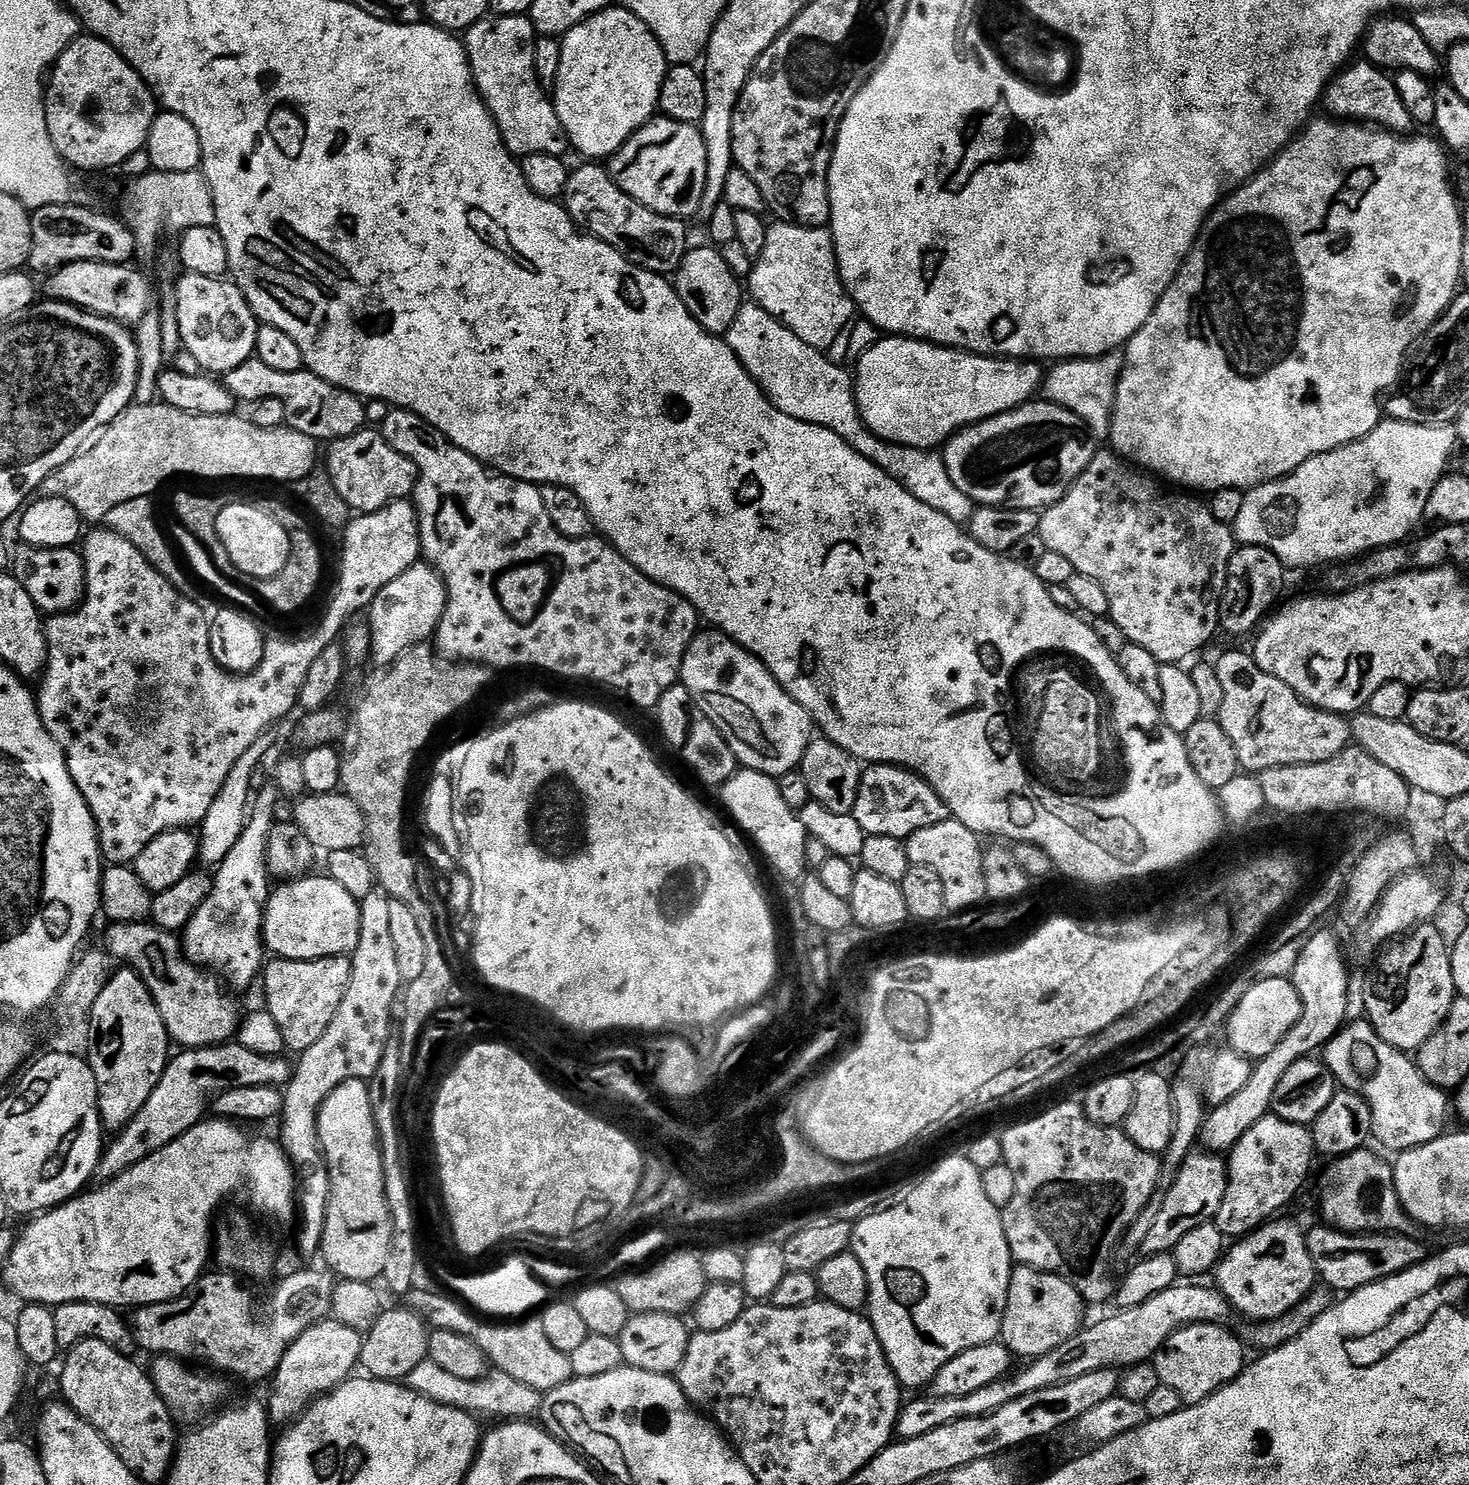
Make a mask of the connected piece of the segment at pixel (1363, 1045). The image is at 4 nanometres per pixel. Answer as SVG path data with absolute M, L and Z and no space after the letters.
M1367 1019L1345 1025L1325 1045L1322 1058L1337 1085L1365 1101L1371 1112L1371 1137L1391 1154L1420 1148L1445 1133L1446 1120L1452 1112L1449 1095L1433 1087L1407 1053L1382 1044Z

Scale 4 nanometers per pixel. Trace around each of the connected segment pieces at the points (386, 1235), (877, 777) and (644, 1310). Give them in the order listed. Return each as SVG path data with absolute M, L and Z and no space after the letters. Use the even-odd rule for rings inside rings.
M351 1080L338 1086L338 1090L322 1102L316 1130L330 1178L319 1255L324 1256L329 1264L327 1267L340 1280L379 1281L390 1254L392 1219L384 1193L386 1160L380 1151L376 1123L370 1110L368 1084Z
M873 764L861 771L858 802L851 816L862 826L865 836L902 841L918 830L926 830L926 826L938 826L938 822L949 819L948 807L940 795L921 776L894 764Z
M679 1251L673 1256L665 1255L660 1258L665 1260L657 1259L655 1263L648 1266L653 1268L645 1267L631 1274L621 1275L624 1277L621 1278L620 1284L615 1285L615 1289L622 1298L622 1302L626 1302L629 1313L642 1316L683 1317L696 1307L698 1298L702 1298L702 1294L708 1289L710 1283L704 1273L704 1261L699 1255L695 1256L697 1254L695 1251ZM632 1274L633 1276L628 1276Z

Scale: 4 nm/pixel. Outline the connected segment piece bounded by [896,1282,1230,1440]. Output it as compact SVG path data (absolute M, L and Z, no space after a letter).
M1188 1282L1182 1284L1162 1290L1162 1294L1156 1294L1154 1298L1133 1308L1113 1311L1113 1316L1108 1316L1097 1324L1089 1323L1081 1327L1069 1340L1062 1342L1058 1350L1050 1350L1050 1354L1037 1356L1035 1360L1025 1363L1021 1372L1013 1371L1003 1380L995 1380L990 1382L990 1386L982 1386L982 1390L974 1390L974 1394L966 1394L966 1398L927 1398L928 1400L912 1400L909 1404L907 1401L901 1407L900 1417L896 1420L896 1436L901 1440L922 1438L922 1434L930 1434L930 1430L938 1430L938 1426L989 1416L994 1414L994 1410L1002 1410L1006 1402L1026 1398L1026 1394L1034 1394L1034 1390L1046 1390L1050 1386L1074 1382L1074 1378L1094 1374L1094 1370L1127 1370L1136 1364L1149 1363L1179 1328L1188 1328L1192 1324L1224 1326L1229 1323L1230 1305L1219 1290L1212 1286L1191 1288L1188 1285L1191 1283Z

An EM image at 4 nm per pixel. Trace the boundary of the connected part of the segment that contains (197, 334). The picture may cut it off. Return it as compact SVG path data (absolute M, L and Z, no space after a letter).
M184 274L177 290L183 351L198 358L200 369L208 374L226 374L255 357L260 324L235 282L228 278Z

